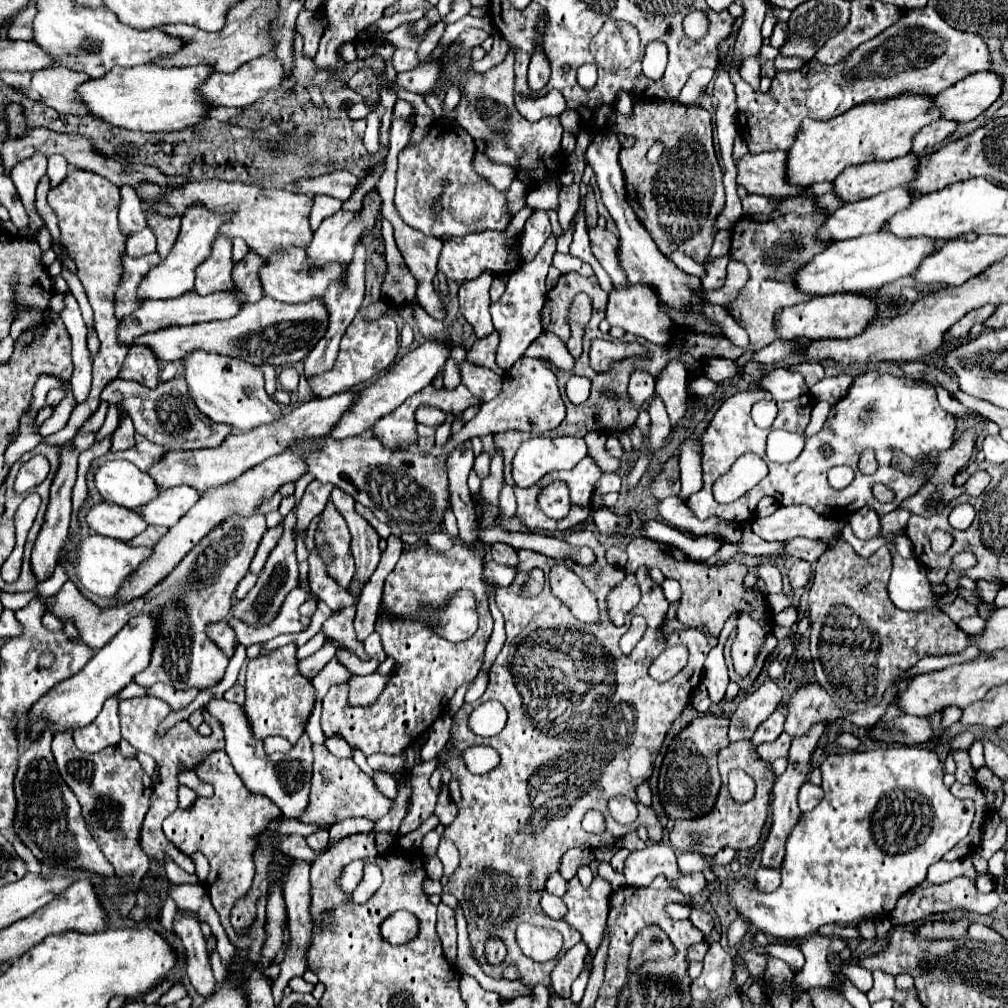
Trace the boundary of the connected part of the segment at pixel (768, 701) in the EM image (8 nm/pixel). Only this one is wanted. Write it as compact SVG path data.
M765 681L751 695L747 695L731 715L729 741L751 739L753 731L765 721L781 701L781 687L775 681Z

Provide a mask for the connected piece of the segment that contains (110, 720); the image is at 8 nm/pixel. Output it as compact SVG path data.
M111 697L105 701L103 711L95 717L89 727L81 727L75 731L75 745L85 751L85 753L95 753L101 751L109 745L117 745L121 741L121 731L119 731L119 713L117 713L117 703L119 697Z

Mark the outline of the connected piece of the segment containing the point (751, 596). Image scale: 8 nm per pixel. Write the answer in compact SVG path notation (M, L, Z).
M635 535L629 539L625 553L627 553L627 563L625 563L627 577L635 577L635 571L643 565L647 569L659 567L665 577L677 579L681 583L683 597L679 601L677 619L681 623L685 623L687 627L707 627L707 631L711 635L717 635L733 611L737 611L737 613L745 611L749 605L755 605L751 611L751 615L755 619L769 615L769 607L767 607L765 597L755 589L743 589L743 577L747 573L747 567L737 563L737 561L729 561L723 565L705 565L701 561L689 559L677 547L667 549L663 543L657 543L653 539L647 539L641 535Z

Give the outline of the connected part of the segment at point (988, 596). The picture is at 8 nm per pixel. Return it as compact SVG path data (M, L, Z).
M975 581L975 587L977 587L977 591L981 593L981 599L983 599L987 605L991 605L993 599L995 599L995 595L997 595L997 589L1001 589L1003 585L989 583L989 581Z

